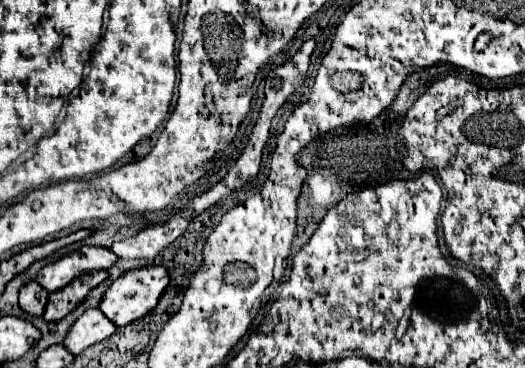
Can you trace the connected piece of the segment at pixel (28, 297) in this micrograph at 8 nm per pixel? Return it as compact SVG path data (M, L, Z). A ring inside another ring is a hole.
M31 281L31 283L23 285L19 291L19 307L29 315L39 317L45 311L47 297L49 297L49 293L37 281Z

